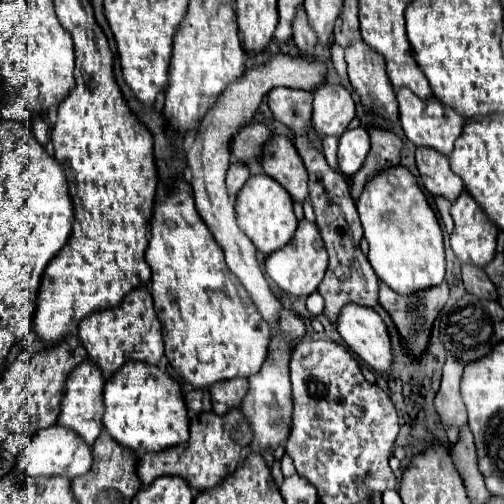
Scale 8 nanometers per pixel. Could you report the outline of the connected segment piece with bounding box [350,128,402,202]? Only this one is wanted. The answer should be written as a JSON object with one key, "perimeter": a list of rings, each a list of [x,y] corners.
{"perimeter":[[[370,128],[370,138],[372,138],[372,148],[368,152],[368,158],[364,162],[364,166],[360,168],[360,172],[356,172],[352,176],[352,184],[350,184],[350,196],[356,202],[362,194],[362,188],[366,186],[366,182],[380,174],[386,168],[398,166],[400,164],[400,148],[402,148],[402,140],[386,130],[374,130]]]}

